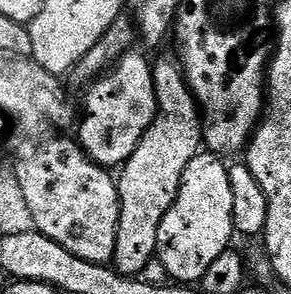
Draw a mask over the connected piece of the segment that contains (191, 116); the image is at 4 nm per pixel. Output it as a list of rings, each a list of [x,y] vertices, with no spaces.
[[[164,57],[155,62],[152,74],[156,88],[156,118],[142,135],[134,155],[130,155],[118,173],[120,218],[118,243],[114,243],[111,264],[124,277],[143,274],[146,265],[156,257],[158,227],[162,227],[166,211],[170,211],[174,199],[178,199],[182,175],[190,159],[202,151],[202,114],[184,76],[183,64],[177,58],[175,61],[172,57]]]

